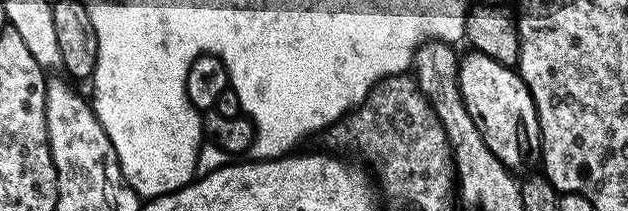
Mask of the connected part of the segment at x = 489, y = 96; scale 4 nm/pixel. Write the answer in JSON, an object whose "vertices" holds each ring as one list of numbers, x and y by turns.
{"vertices":[[469,51,460,58,458,81,467,115,475,119,483,143,510,171,532,170,532,165,536,166,541,159,541,128,533,96,520,72,483,53]]}

